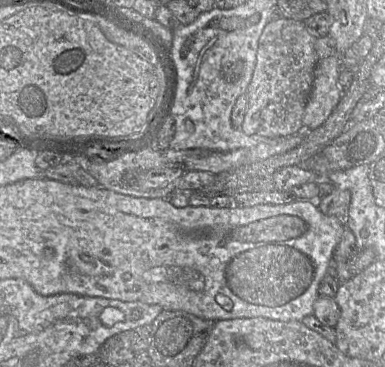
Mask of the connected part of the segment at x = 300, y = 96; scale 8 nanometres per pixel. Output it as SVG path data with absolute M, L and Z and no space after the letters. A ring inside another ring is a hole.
M278 17L266 24L259 38L256 65L247 89L249 108L242 123L242 131L246 135L279 138L304 130L303 116L312 90L314 72L321 60L314 48L316 39L303 21Z

